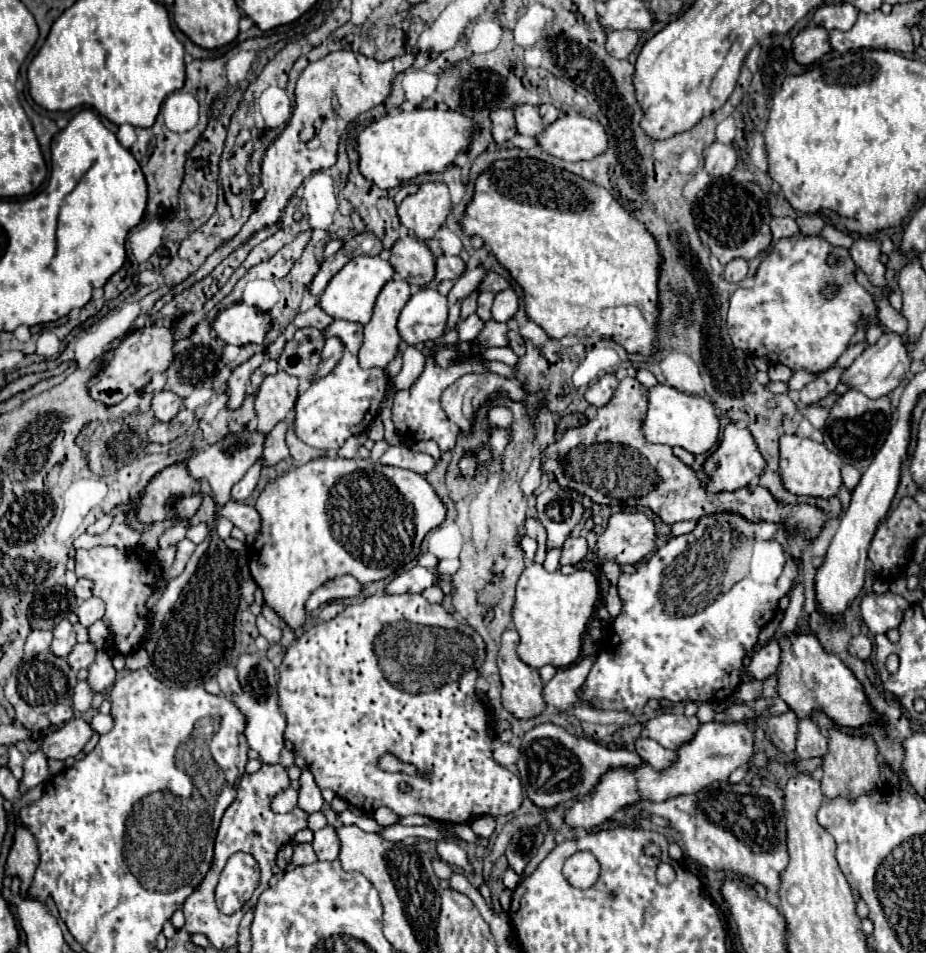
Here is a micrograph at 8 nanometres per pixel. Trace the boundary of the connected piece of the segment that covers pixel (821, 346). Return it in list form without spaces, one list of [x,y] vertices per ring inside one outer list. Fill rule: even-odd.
[[[820,235],[802,237],[786,257],[776,253],[766,255],[754,275],[754,285],[738,289],[730,297],[728,333],[732,345],[792,369],[820,373],[834,367],[836,359],[846,351],[850,337],[858,331],[862,315],[876,315],[874,299],[856,283],[854,275],[856,263],[850,251],[830,245]],[[830,253],[840,257],[840,267],[830,267],[826,263]],[[828,285],[834,285],[836,291],[824,297]]]

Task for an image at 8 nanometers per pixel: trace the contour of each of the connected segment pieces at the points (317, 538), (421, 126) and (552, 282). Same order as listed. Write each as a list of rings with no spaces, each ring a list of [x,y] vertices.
[[[312,459],[276,481],[270,481],[256,501],[260,513],[260,531],[248,551],[248,567],[254,583],[264,593],[264,603],[276,611],[292,629],[306,621],[304,603],[308,595],[328,579],[354,575],[360,583],[372,583],[400,573],[418,557],[424,535],[438,527],[446,517],[446,507],[430,487],[430,483],[408,469],[386,467],[370,459]]]
[[[414,109],[384,115],[364,127],[356,137],[360,173],[380,189],[394,189],[416,175],[444,171],[452,165],[454,155],[470,145],[470,135],[476,131],[478,127],[472,119],[450,109]]]
[[[500,159],[500,161],[494,161],[486,171],[478,175],[476,185],[474,185],[474,195],[464,209],[460,227],[464,235],[480,237],[484,245],[488,247],[488,251],[500,261],[500,265],[504,265],[510,271],[512,279],[522,287],[522,293],[524,293],[522,303],[524,303],[526,315],[534,323],[538,323],[548,333],[548,337],[552,339],[562,339],[570,335],[586,337],[592,331],[598,331],[600,335],[612,337],[618,343],[622,343],[622,347],[628,353],[640,353],[640,355],[654,353],[654,323],[656,323],[656,313],[658,313],[658,267],[662,263],[662,255],[658,253],[654,237],[604,187],[598,187],[578,175],[572,175],[570,171],[554,167],[540,159]]]

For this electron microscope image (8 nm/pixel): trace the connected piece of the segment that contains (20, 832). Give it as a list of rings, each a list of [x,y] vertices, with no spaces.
[[[18,825],[16,833],[14,833],[14,845],[12,845],[8,859],[6,859],[6,875],[8,877],[20,877],[20,881],[22,881],[20,893],[22,895],[27,892],[30,883],[32,883],[36,867],[38,867],[36,839],[28,831],[28,827]]]

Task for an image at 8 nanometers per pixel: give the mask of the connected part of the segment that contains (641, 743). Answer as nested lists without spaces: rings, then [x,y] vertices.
[[[644,737],[636,741],[636,753],[646,763],[650,763],[656,771],[664,771],[676,761],[676,751],[670,751],[670,749],[662,747],[660,743],[656,743],[652,739],[644,739]]]

